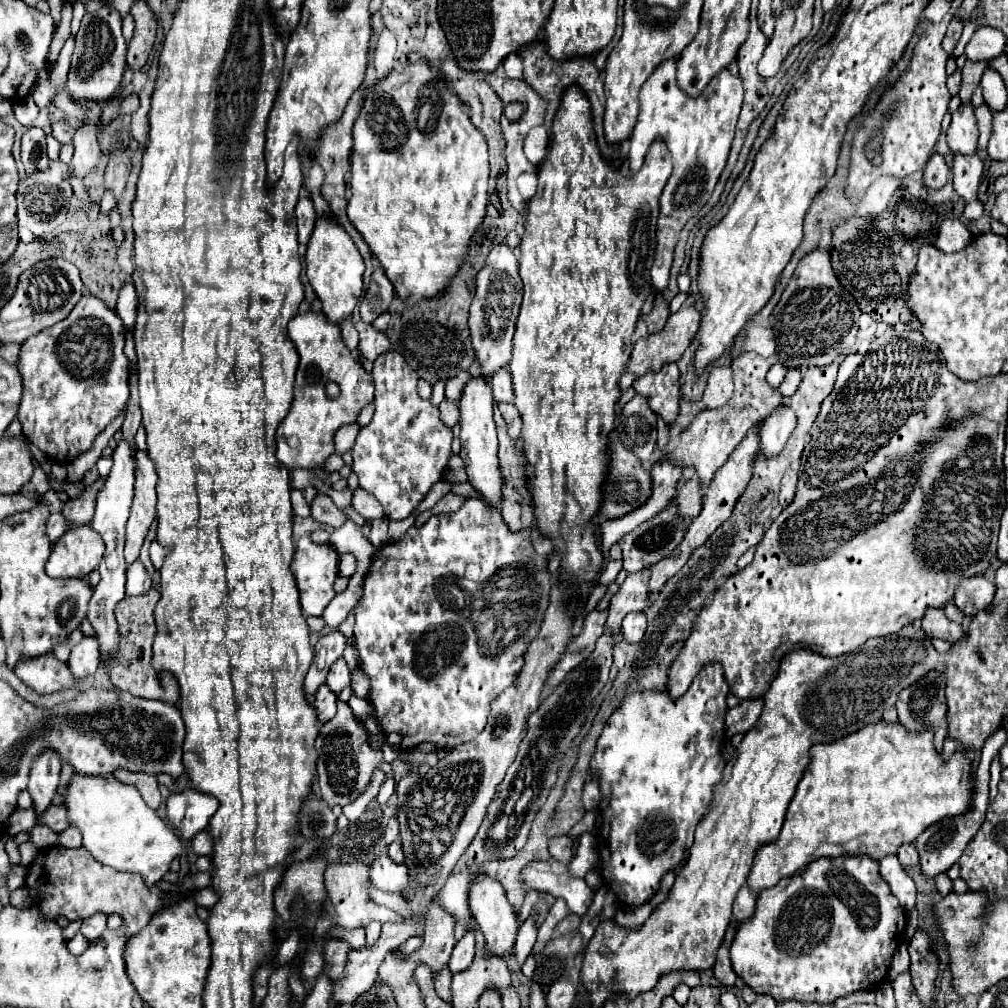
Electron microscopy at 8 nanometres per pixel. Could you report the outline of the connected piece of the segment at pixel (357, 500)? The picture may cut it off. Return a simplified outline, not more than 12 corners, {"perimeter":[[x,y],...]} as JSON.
{"perimeter":[[353,490],[353,508],[365,520],[385,518],[373,494]]}

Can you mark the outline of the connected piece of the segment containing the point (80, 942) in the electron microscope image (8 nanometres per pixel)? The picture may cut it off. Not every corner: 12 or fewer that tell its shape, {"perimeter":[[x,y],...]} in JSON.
{"perimeter":[[81,932],[67,942],[71,954],[81,954],[89,946]]}

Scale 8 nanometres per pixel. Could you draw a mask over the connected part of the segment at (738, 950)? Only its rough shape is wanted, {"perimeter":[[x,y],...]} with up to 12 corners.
{"perimeter":[[869,856],[763,890],[733,970],[777,1002],[887,976],[907,912]]}

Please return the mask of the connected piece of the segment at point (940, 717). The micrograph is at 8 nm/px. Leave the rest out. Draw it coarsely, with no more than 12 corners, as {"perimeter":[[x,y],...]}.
{"perimeter":[[925,674],[895,708],[907,732],[931,728],[941,752],[947,730],[945,680]]}

